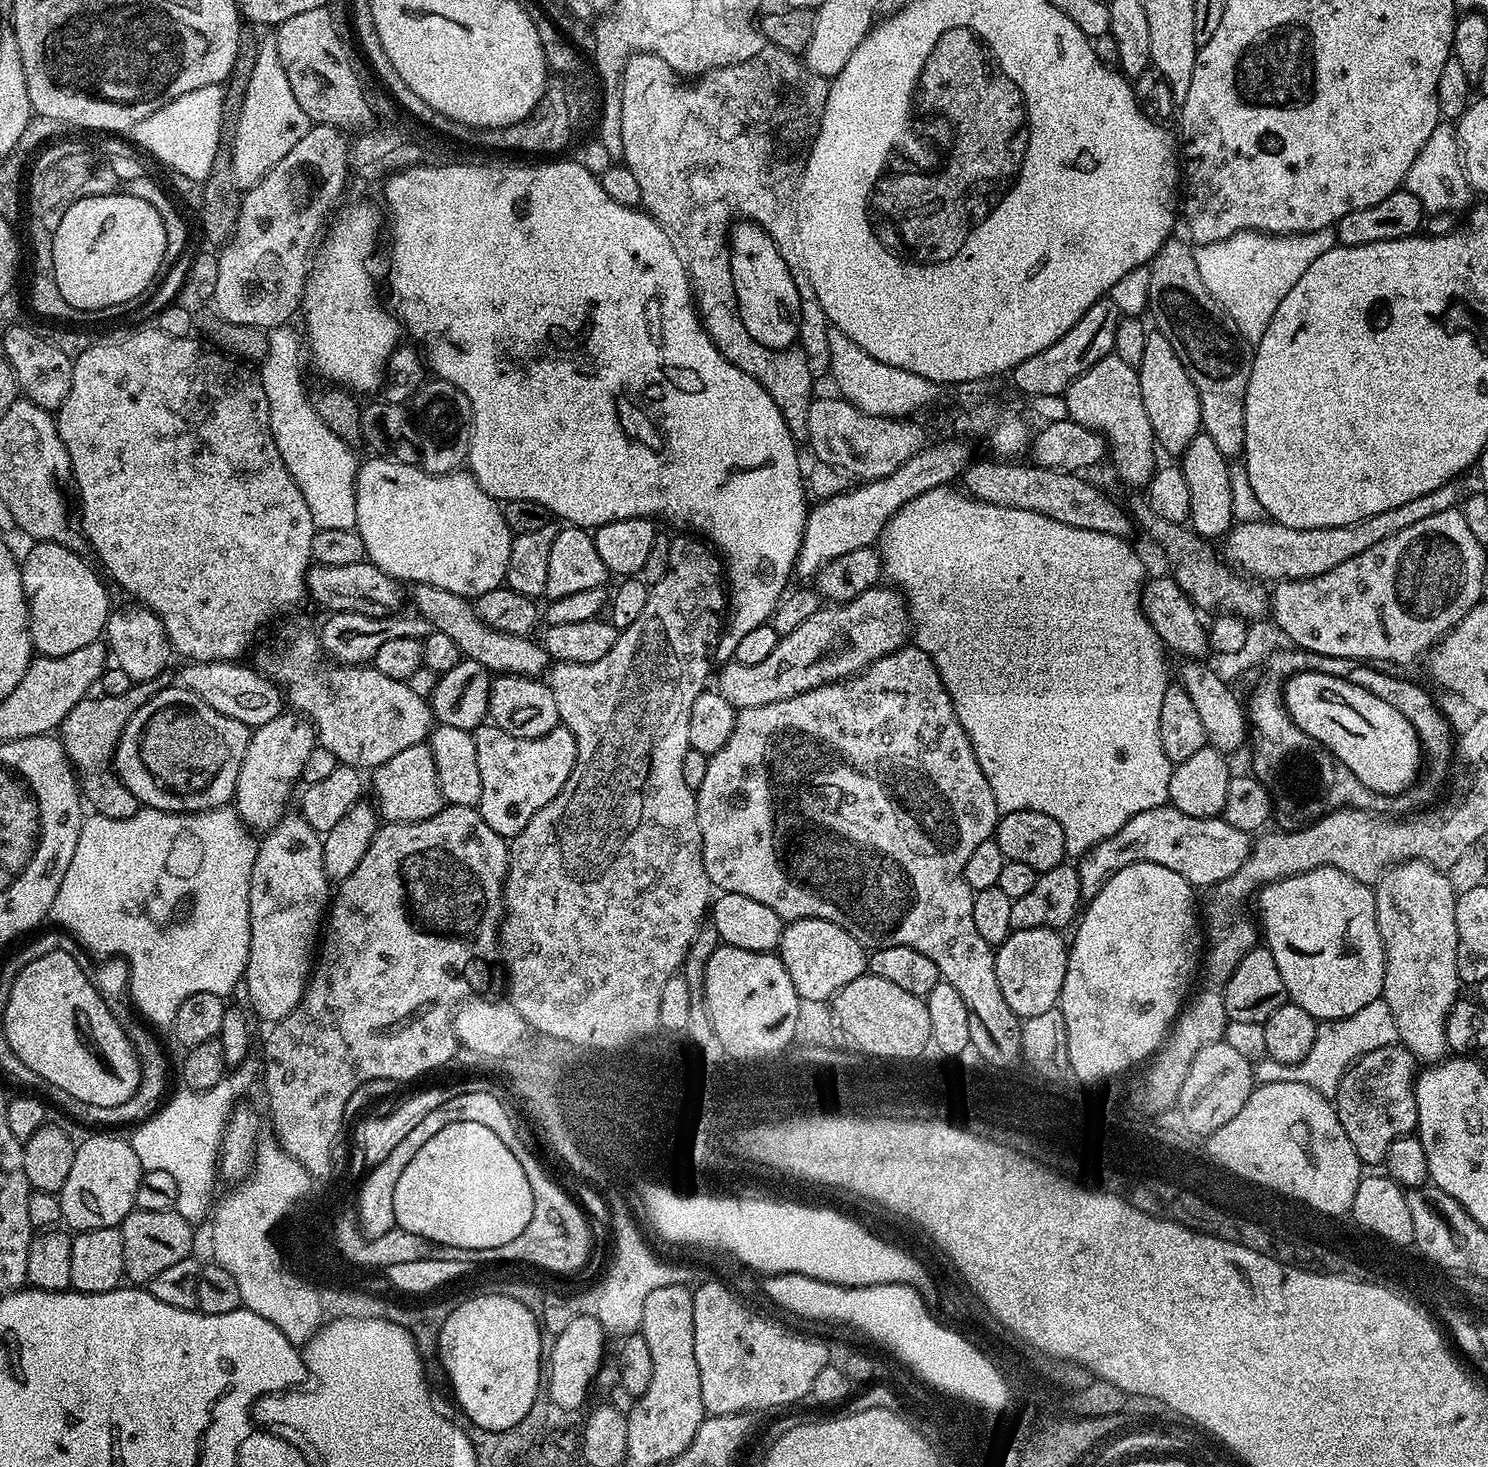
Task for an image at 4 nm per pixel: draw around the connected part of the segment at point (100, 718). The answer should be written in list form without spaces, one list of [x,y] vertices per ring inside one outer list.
[[[163,679],[146,680],[133,683],[130,690],[121,696],[97,695],[97,700],[86,698],[66,714],[58,729],[58,739],[64,746],[64,753],[79,779],[82,781],[82,796],[87,807],[97,816],[125,820],[134,818],[142,805],[130,794],[130,790],[116,775],[113,764],[116,758],[116,747],[126,730],[126,722],[134,718],[134,714],[150,698],[166,686]]]

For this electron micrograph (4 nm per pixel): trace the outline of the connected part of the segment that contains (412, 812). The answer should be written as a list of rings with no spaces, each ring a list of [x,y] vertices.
[[[427,742],[415,744],[394,754],[394,758],[371,769],[370,776],[370,792],[372,788],[373,794],[376,795],[374,807],[381,821],[398,824],[422,822],[426,818],[434,818],[434,814],[446,807],[438,784],[438,766],[434,766],[434,754]]]

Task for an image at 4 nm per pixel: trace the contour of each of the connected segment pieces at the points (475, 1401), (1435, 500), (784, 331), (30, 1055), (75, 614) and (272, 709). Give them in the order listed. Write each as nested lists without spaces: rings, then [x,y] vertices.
[[[472,1294],[455,1307],[456,1316],[440,1332],[438,1361],[472,1428],[510,1430],[510,1426],[518,1426],[530,1414],[530,1406],[542,1392],[541,1321],[526,1306],[512,1304],[512,1300],[478,1298]]]
[[[1452,482],[1443,484],[1438,486],[1438,490],[1434,490],[1430,494],[1422,494],[1422,498],[1414,498],[1402,506],[1393,506],[1391,510],[1382,510],[1382,514],[1370,514],[1370,518],[1362,518],[1362,522],[1350,522],[1350,526],[1298,530],[1290,526],[1282,526],[1268,518],[1258,522],[1237,523],[1232,531],[1223,537],[1224,552],[1222,551],[1222,556],[1233,569],[1239,570],[1260,582],[1314,578],[1318,574],[1326,574],[1330,570],[1334,570],[1334,566],[1342,566],[1342,562],[1364,553],[1365,550],[1370,550],[1370,546],[1378,546],[1378,542],[1390,538],[1390,534],[1398,534],[1398,530],[1406,530],[1406,526],[1414,526],[1414,522],[1422,522],[1422,518],[1431,518],[1434,514],[1456,508],[1458,504],[1456,486]]]
[[[747,218],[733,223],[730,238],[734,242],[734,260],[737,267],[736,293],[742,298],[744,307],[744,326],[750,326],[753,336],[761,342],[785,344],[786,338],[800,338],[800,295],[798,286],[794,286],[794,278],[788,275],[788,262],[785,253],[772,240],[761,224]]]
[[[53,947],[42,958],[34,958],[14,978],[4,1016],[4,1040],[8,1048],[16,1052],[15,1059],[25,1064],[34,1074],[42,1074],[48,1084],[66,1090],[68,1096],[78,1098],[90,1106],[109,1108],[122,1106],[138,1090],[140,1085],[140,1063],[136,1051],[124,1033],[124,1024],[116,1021],[114,1013],[108,1009],[109,1001],[101,996],[93,977],[84,973],[81,961],[66,954],[66,950]]]
[[[42,540],[31,546],[33,548],[22,556],[20,573],[22,574],[22,590],[28,603],[28,629],[33,649],[41,656],[61,656],[71,654],[82,646],[97,643],[105,635],[110,615],[108,592],[100,581],[101,573],[95,567],[92,569],[79,556],[81,553],[77,549],[70,548],[66,544]]]
[[[202,660],[188,662],[183,666],[185,668],[180,672],[179,687],[198,694],[206,706],[214,706],[218,714],[226,714],[226,718],[242,722],[249,730],[260,728],[285,711],[286,697],[280,685],[266,679],[255,667],[248,665],[247,668],[244,662]]]

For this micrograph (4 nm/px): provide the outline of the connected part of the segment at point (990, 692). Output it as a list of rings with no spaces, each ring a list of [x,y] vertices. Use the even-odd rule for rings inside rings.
[[[945,486],[926,490],[918,498],[906,502],[906,506],[899,508],[894,518],[890,518],[878,541],[883,575],[893,580],[889,581],[899,589],[908,605],[915,647],[921,648],[932,659],[946,686],[954,714],[970,738],[978,766],[986,782],[990,782],[990,790],[994,790],[997,813],[1034,810],[1054,818],[1054,822],[1062,826],[1065,853],[1079,858],[1098,842],[1118,834],[1134,814],[1162,808],[1169,803],[1170,774],[1174,765],[1170,758],[1166,758],[1166,750],[1162,750],[1158,730],[1162,698],[1170,687],[1168,660],[1164,657],[1164,644],[1144,613],[1144,560],[1123,536],[1066,526],[1066,522],[1054,522],[1054,518],[1046,518],[1034,510],[994,506],[990,502],[975,500],[963,490],[955,492],[954,489]]]

